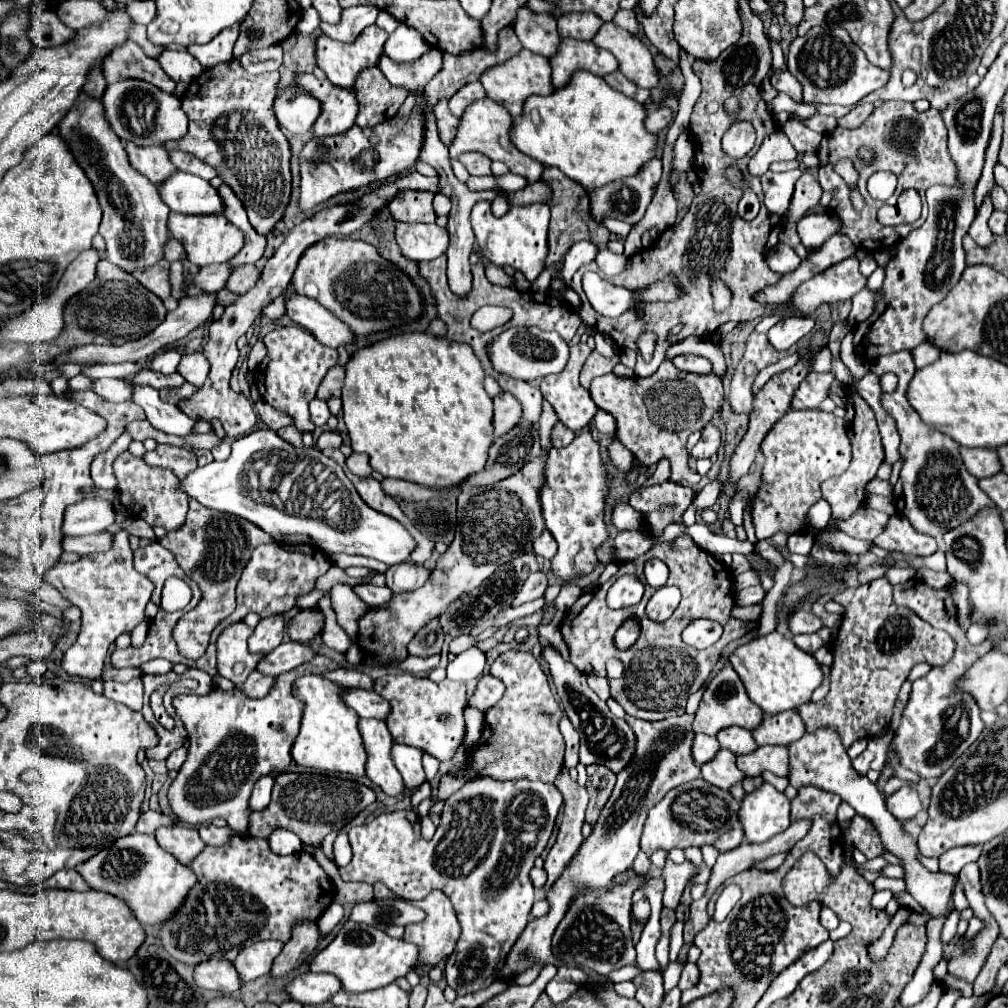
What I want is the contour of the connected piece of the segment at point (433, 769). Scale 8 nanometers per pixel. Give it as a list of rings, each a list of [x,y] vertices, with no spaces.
[[[423,755],[423,767],[425,767],[425,773],[427,773],[427,781],[431,781],[437,773],[439,773],[439,761],[431,755]]]

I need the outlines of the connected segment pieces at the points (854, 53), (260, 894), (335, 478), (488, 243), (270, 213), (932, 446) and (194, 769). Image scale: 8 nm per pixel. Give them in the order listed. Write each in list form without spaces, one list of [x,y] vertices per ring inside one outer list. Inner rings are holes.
[[[813,27],[807,35],[795,37],[789,45],[787,65],[789,73],[803,85],[803,101],[815,105],[825,103],[851,107],[889,81],[889,71],[871,65],[865,53],[851,41],[849,33],[841,27]]]
[[[233,837],[227,845],[205,847],[203,853],[199,853],[199,857],[195,857],[195,861],[191,863],[191,869],[197,875],[197,885],[191,889],[183,909],[179,909],[179,913],[175,913],[171,921],[161,925],[163,947],[167,949],[167,953],[171,953],[171,957],[185,965],[199,965],[201,961],[207,961],[211,957],[235,961],[241,949],[265,939],[287,943],[291,939],[295,923],[317,921],[335,899],[335,887],[329,875],[311,853],[297,851],[293,855],[281,857],[271,853],[267,839],[259,837]]]
[[[253,431],[239,437],[233,443],[233,451],[227,461],[213,461],[205,467],[197,467],[179,481],[177,489],[209,509],[233,513],[251,521],[277,543],[287,535],[307,535],[331,555],[365,555],[387,565],[407,561],[415,547],[413,537],[403,529],[403,525],[383,513],[375,513],[375,509],[363,503],[343,469],[333,459],[323,455],[317,447],[297,449],[279,439],[275,431]],[[299,463],[303,471],[293,481],[287,505],[277,497],[275,489],[281,477],[291,473]],[[265,481],[271,483],[265,485]]]
[[[483,199],[477,201],[471,209],[471,225],[475,233],[475,241],[481,247],[483,255],[497,267],[513,267],[521,271],[527,281],[535,281],[545,269],[547,257],[547,227],[549,227],[549,213],[545,203],[513,207],[503,217],[491,215],[491,201]]]
[[[235,57],[205,69],[181,99],[189,119],[187,137],[165,145],[167,151],[185,151],[215,167],[219,177],[243,201],[249,223],[259,235],[275,229],[283,217],[283,201],[291,199],[291,147],[271,113],[271,93],[275,93],[277,83],[277,71],[251,75]]]
[[[909,351],[883,355],[871,363],[871,369],[887,369],[899,377],[897,391],[883,393],[883,407],[897,421],[901,435],[899,451],[905,459],[899,481],[893,487],[897,511],[901,511],[921,533],[939,537],[947,533],[947,529],[955,529],[955,525],[971,519],[979,509],[991,505],[991,499],[979,489],[977,479],[967,471],[959,453],[959,443],[953,441],[949,435],[943,435],[935,427],[923,423],[917,411],[909,405],[905,391],[915,375],[915,365]]]
[[[283,673],[277,685],[263,697],[251,699],[241,689],[213,689],[203,697],[175,695],[173,707],[189,733],[189,755],[169,787],[169,805],[179,821],[203,825],[215,817],[225,819],[237,833],[247,831],[247,799],[255,781],[275,771],[287,771],[291,745],[299,733],[303,701],[295,699],[291,685],[299,675]]]

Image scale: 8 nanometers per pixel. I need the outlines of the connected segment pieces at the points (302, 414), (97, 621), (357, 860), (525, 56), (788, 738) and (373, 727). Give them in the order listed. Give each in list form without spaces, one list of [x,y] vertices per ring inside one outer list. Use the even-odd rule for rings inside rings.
[[[297,325],[279,327],[267,333],[263,343],[267,347],[267,357],[255,371],[255,385],[263,401],[275,409],[287,411],[295,419],[297,429],[313,431],[315,423],[309,415],[309,401],[315,397],[315,391],[325,373],[337,363],[337,351],[319,345],[319,341],[311,339],[311,335],[307,335],[307,331]]]
[[[119,531],[115,535],[113,549],[107,553],[91,553],[75,563],[59,563],[47,573],[47,583],[57,587],[61,595],[77,605],[83,613],[81,631],[77,641],[63,655],[61,667],[69,675],[83,679],[95,679],[95,673],[103,669],[111,643],[121,633],[131,633],[145,617],[145,605],[149,603],[153,585],[135,571],[133,551],[129,544],[129,533]]]
[[[475,777],[445,801],[441,823],[431,841],[421,837],[411,811],[383,813],[367,825],[351,827],[347,835],[353,849],[353,861],[347,867],[341,867],[339,873],[343,881],[365,881],[371,885],[381,881],[393,893],[411,901],[423,899],[433,889],[447,893],[455,905],[463,931],[453,953],[455,963],[451,963],[451,957],[447,959],[445,979],[457,995],[475,993],[487,989],[499,977],[507,955],[529,923],[535,901],[529,871],[553,833],[561,805],[563,797],[559,797],[559,789],[551,783]],[[525,833],[535,833],[535,841],[525,853],[519,853],[525,847],[521,841],[521,835]],[[507,841],[515,847],[513,855],[509,855],[509,849],[505,853]],[[505,859],[511,859],[513,865],[507,867]]]
[[[523,49],[519,55],[515,55],[511,61],[507,61],[507,65],[497,65],[497,69],[491,69],[487,73],[483,73],[481,77],[481,85],[487,91],[487,97],[497,101],[499,105],[503,105],[511,117],[521,117],[523,113],[523,103],[527,97],[531,95],[551,95],[555,91],[553,83],[551,83],[551,65],[547,57],[535,55],[527,49]]]
[[[797,711],[765,715],[759,729],[753,731],[757,745],[789,745],[805,735],[805,723]]]
[[[361,719],[359,731],[367,751],[367,777],[383,789],[383,793],[397,797],[405,791],[403,777],[391,759],[393,737],[385,723]]]

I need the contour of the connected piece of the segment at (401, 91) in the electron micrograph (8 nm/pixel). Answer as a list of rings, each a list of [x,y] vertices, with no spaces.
[[[375,67],[357,77],[355,95],[359,101],[357,125],[371,127],[395,117],[408,94],[404,87],[391,85]]]

